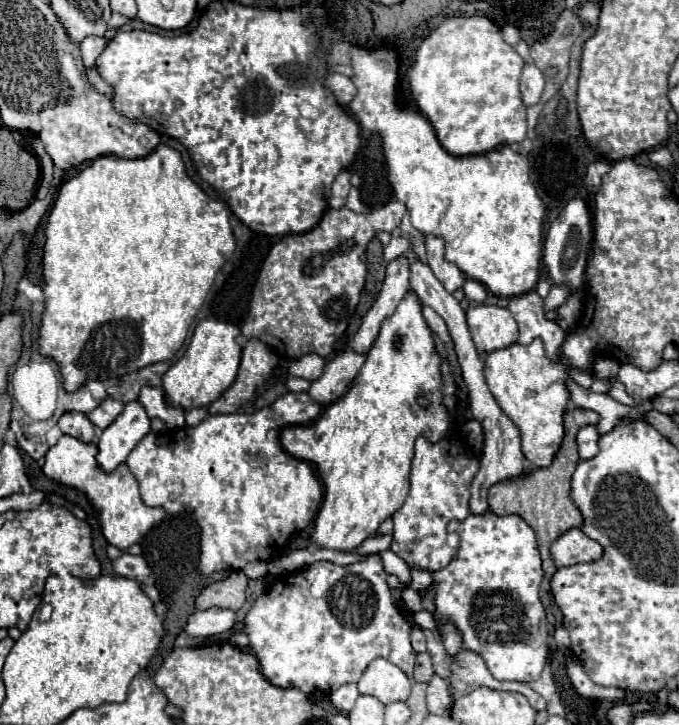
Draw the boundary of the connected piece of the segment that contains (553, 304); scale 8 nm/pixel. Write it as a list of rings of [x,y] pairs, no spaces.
[[[553,284],[547,298],[545,298],[545,310],[553,310],[553,308],[559,308],[567,298],[571,296],[571,290],[569,286],[563,286],[563,284]]]

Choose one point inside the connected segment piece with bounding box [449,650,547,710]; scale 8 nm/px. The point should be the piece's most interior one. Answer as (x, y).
(468, 671)

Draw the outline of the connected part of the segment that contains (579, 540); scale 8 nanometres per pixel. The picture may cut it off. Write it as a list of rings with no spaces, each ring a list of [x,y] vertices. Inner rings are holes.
[[[571,528],[565,534],[561,534],[553,544],[551,544],[551,556],[555,560],[555,566],[573,566],[579,562],[593,562],[599,560],[603,554],[603,548],[587,538],[581,528]]]

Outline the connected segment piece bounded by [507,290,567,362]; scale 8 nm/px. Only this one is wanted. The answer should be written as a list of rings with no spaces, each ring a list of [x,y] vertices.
[[[535,290],[511,298],[507,310],[519,324],[519,344],[531,344],[535,338],[541,338],[551,362],[563,360],[561,346],[567,332],[555,320],[549,320],[545,316],[543,298]]]

